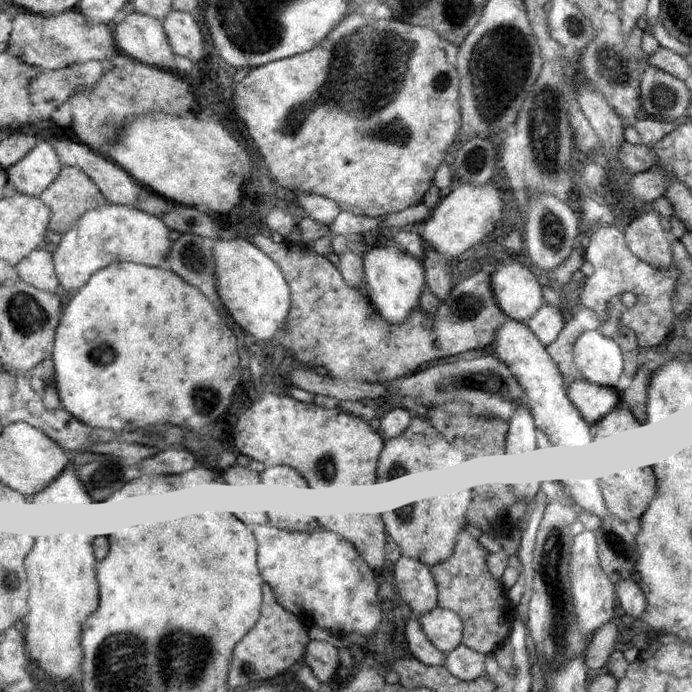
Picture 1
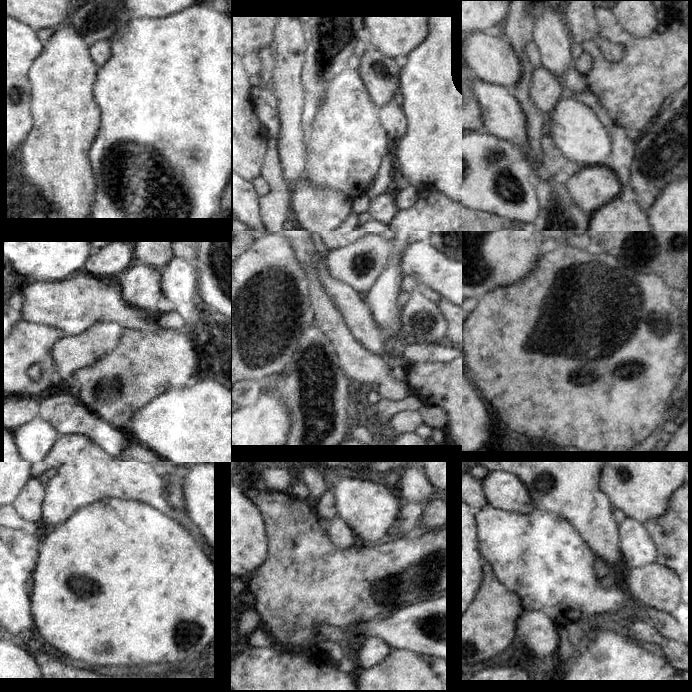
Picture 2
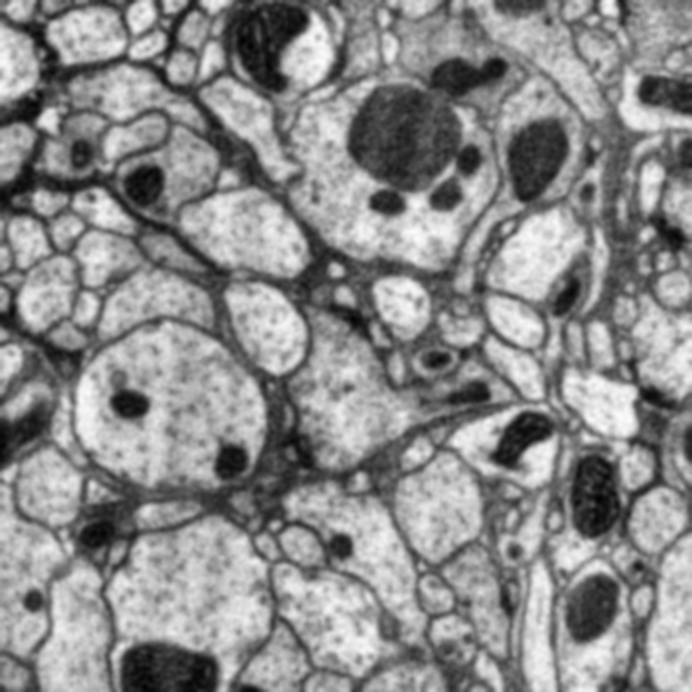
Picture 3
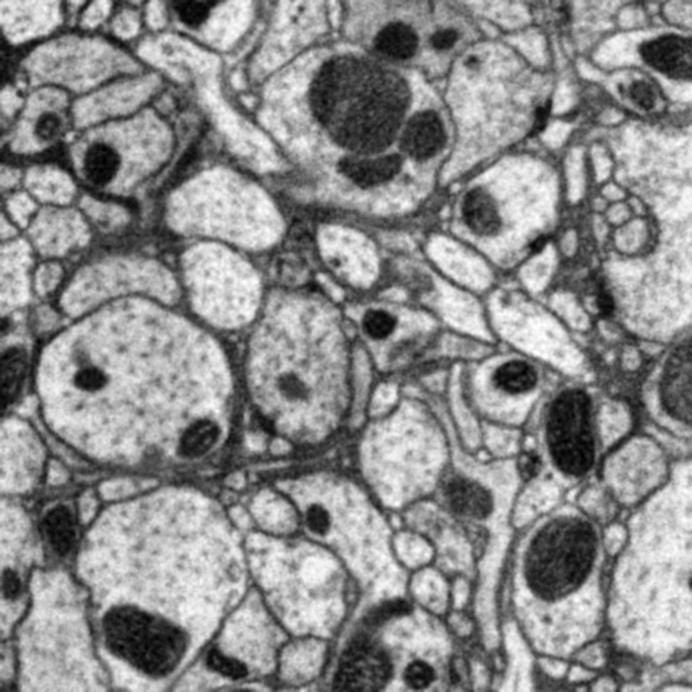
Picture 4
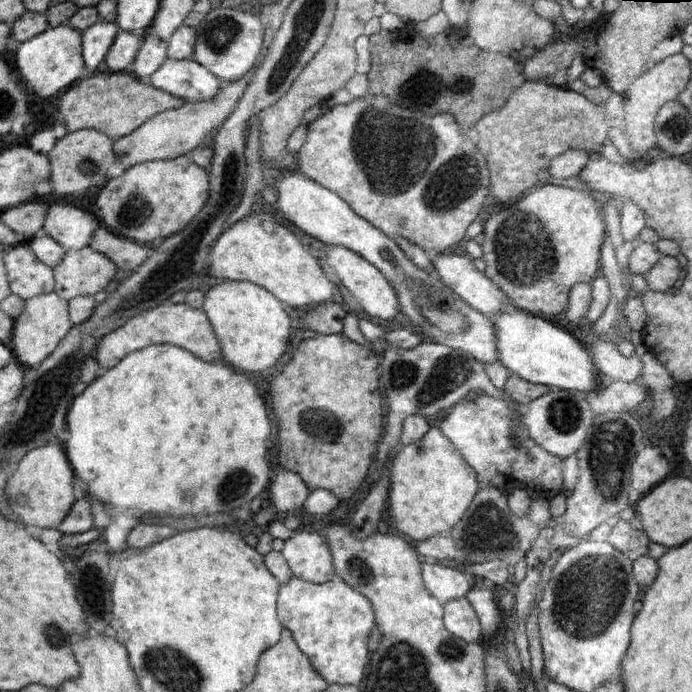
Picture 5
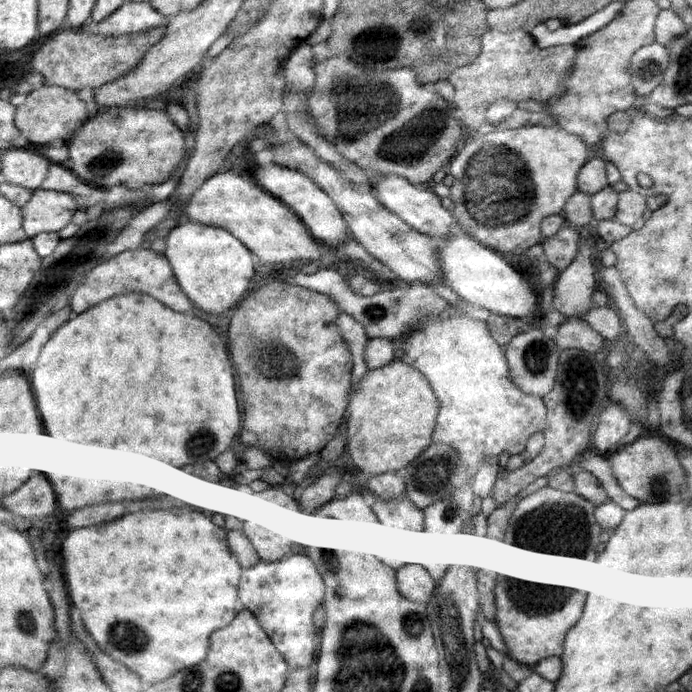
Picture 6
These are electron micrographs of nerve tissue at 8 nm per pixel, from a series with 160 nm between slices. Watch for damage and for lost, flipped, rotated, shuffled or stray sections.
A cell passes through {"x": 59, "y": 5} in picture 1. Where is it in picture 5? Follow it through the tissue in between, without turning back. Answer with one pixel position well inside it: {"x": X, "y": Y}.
{"x": 53, "y": 60}

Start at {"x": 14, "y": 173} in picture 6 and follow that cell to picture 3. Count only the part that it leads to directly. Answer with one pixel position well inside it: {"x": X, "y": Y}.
{"x": 102, "y": 210}

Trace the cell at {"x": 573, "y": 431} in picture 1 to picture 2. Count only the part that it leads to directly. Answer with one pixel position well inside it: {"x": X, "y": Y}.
{"x": 504, "y": 116}

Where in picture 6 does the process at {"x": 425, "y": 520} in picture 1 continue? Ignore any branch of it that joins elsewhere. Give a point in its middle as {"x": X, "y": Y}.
{"x": 393, "y": 412}

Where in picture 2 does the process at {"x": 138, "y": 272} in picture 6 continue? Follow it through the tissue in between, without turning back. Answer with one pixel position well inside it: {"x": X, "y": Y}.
{"x": 101, "y": 471}

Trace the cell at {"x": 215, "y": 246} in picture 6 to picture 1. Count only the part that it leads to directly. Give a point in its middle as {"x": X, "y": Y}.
{"x": 253, "y": 289}

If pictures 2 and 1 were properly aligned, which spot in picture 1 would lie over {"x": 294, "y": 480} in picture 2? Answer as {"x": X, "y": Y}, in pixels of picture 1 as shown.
{"x": 307, "y": 235}

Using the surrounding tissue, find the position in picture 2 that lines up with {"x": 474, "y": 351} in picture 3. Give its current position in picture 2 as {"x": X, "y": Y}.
{"x": 423, "y": 535}

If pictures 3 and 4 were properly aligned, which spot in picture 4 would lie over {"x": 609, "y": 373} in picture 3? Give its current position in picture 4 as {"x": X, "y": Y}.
{"x": 575, "y": 323}

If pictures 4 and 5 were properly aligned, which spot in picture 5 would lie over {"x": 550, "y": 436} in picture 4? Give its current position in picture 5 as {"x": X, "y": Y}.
{"x": 585, "y": 476}

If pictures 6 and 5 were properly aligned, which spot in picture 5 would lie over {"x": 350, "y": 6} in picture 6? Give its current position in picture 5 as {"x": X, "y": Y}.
{"x": 381, "y": 62}

